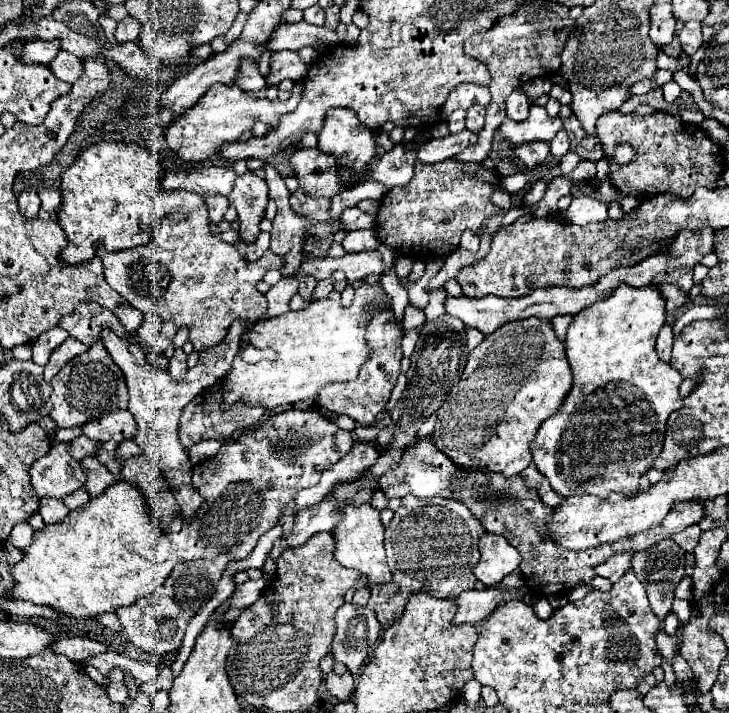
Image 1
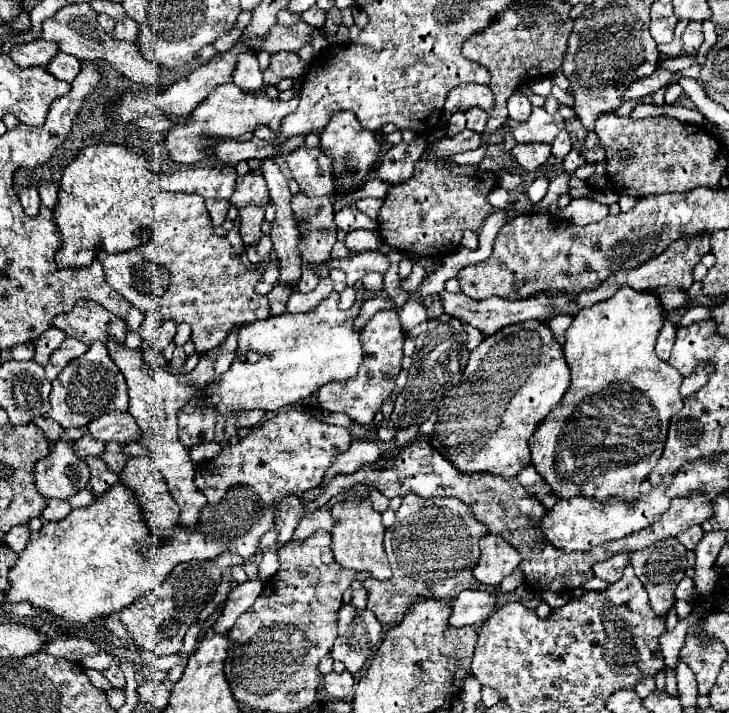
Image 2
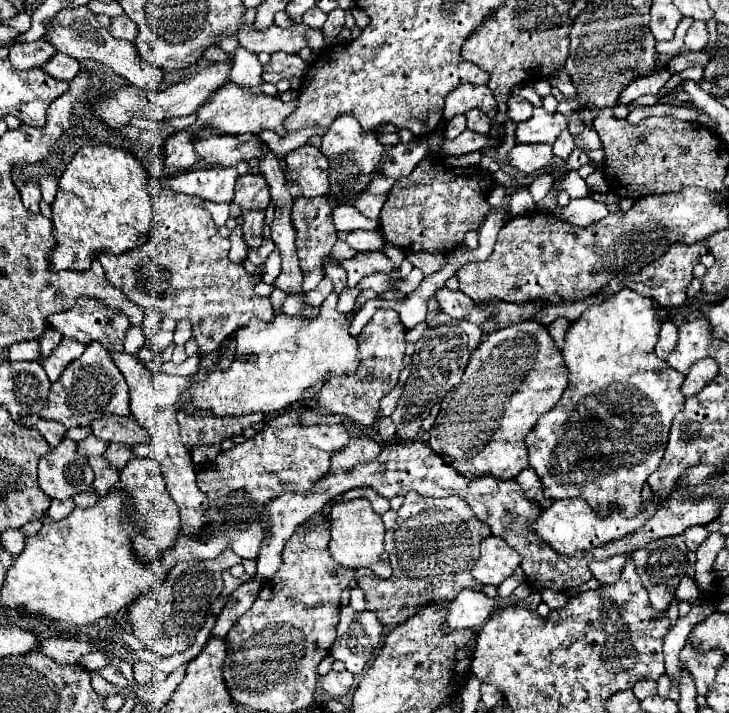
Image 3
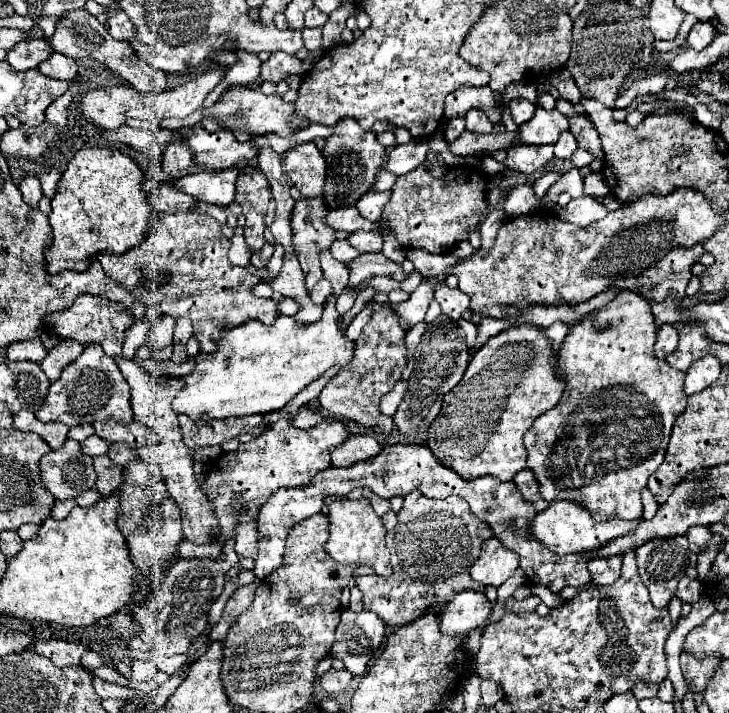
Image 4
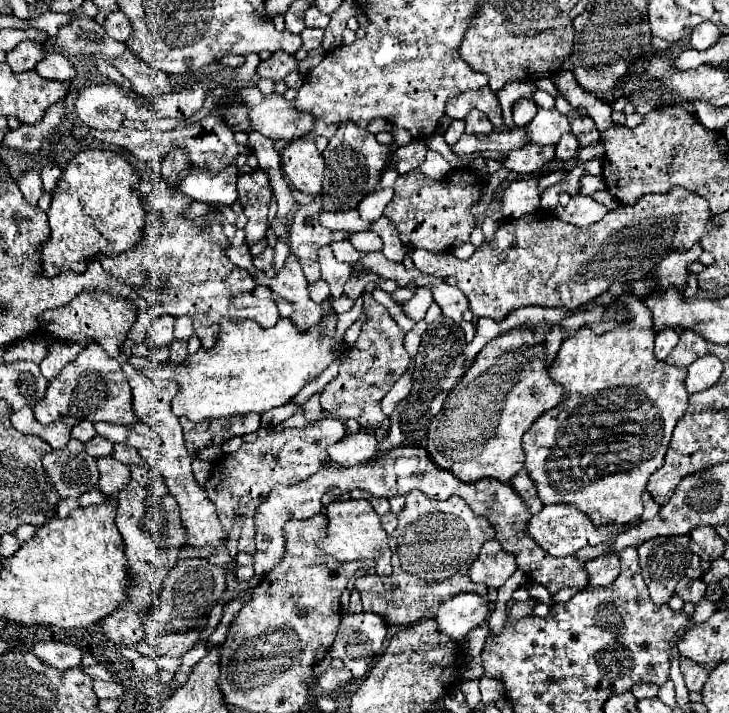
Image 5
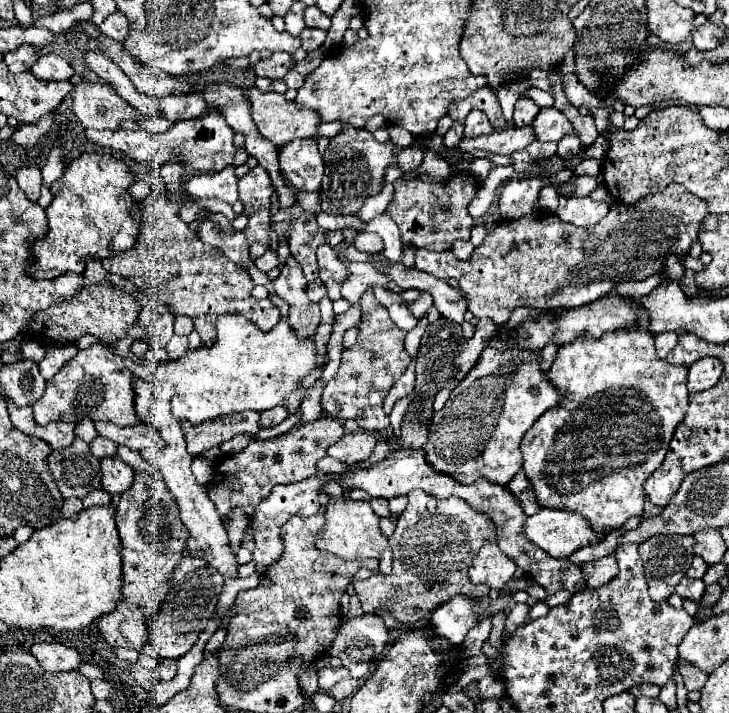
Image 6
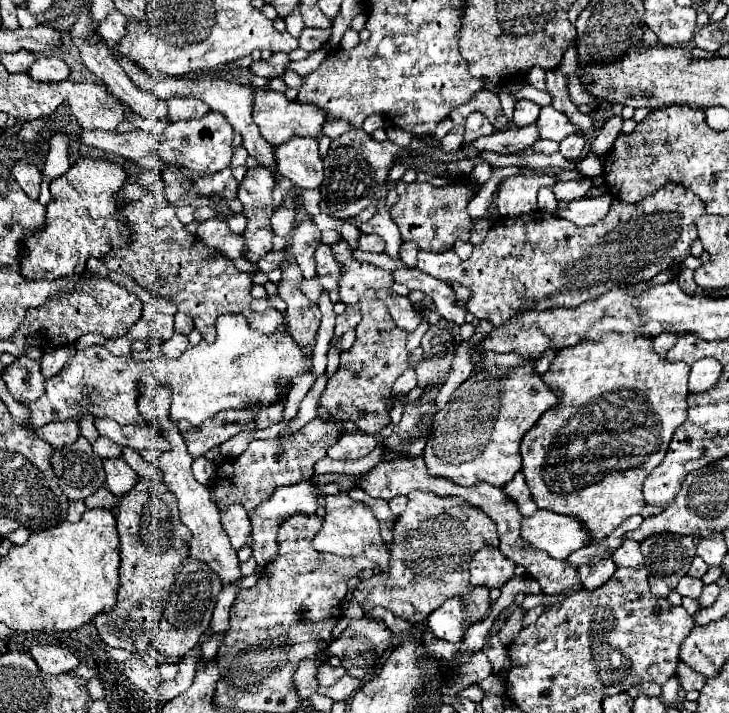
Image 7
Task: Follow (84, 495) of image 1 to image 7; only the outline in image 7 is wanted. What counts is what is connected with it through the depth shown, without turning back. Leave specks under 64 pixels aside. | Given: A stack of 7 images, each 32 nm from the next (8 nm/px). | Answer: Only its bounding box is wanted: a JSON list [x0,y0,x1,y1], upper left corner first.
[84,488,118,508]

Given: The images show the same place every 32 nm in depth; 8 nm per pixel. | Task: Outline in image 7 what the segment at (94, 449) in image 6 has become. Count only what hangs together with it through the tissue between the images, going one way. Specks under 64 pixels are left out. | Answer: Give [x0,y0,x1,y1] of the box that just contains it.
[92,436,120,458]

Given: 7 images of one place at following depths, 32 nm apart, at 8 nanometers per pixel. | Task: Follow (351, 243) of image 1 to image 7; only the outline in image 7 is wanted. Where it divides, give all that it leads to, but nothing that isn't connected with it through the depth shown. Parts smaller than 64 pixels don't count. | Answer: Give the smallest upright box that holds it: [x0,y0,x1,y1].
[358,234,384,252]

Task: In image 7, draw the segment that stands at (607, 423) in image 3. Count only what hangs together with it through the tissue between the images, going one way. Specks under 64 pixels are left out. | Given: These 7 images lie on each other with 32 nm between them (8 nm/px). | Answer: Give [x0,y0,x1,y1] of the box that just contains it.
[520,332,690,542]

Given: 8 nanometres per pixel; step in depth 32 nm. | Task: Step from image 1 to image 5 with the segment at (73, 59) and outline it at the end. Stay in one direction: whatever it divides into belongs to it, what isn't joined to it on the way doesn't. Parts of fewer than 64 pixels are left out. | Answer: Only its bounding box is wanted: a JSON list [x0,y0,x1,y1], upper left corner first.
[36,52,76,80]

